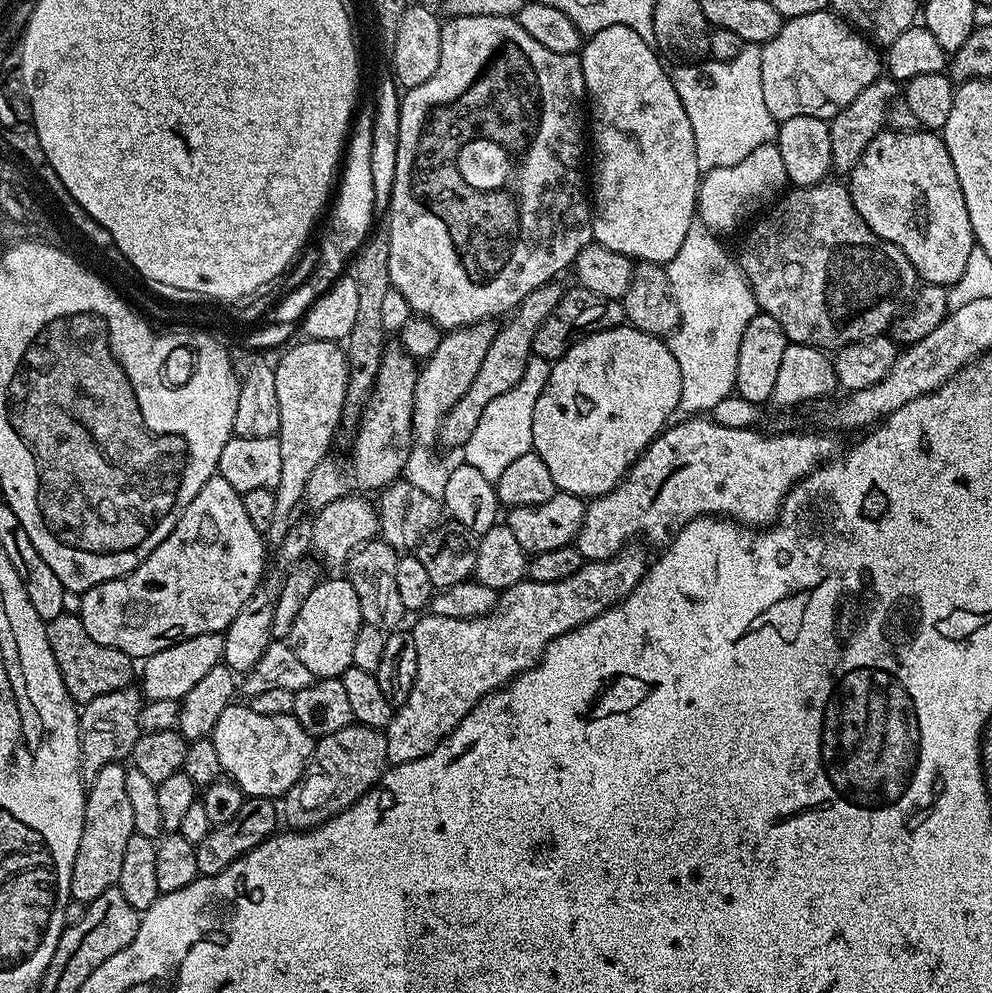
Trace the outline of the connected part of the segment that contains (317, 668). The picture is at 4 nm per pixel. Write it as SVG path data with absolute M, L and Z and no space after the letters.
M346 578L340 580L321 579L316 583L306 602L294 618L286 643L298 654L298 658L310 670L313 678L339 678L352 667L354 637L364 623L362 610L358 606L358 594Z

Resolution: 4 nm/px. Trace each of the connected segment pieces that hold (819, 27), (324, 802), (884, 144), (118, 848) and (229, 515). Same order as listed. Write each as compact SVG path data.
M831 10L787 17L782 30L763 44L760 57L762 98L778 122L799 116L831 121L882 72L881 53Z
M350 723L334 734L315 741L304 775L282 797L282 820L289 829L307 830L325 824L331 816L346 810L362 794L380 783L381 771L389 767L386 735L364 724Z
M932 130L882 131L870 146L866 146L860 164L854 166L846 183L858 214L862 214L862 222L866 222L878 238L898 246L902 254L910 258L917 277L924 284L951 286L960 281L974 241L970 214L966 214L966 202L962 198L962 186L958 186L958 174L954 174L954 162L950 162L950 150L946 150L943 135Z
M123 763L107 764L91 777L84 797L84 825L82 838L78 842L78 854L74 858L74 870L70 878L70 894L72 899L87 906L98 898L98 894L106 894L106 890L116 887L118 874L122 874L122 854L126 850L126 842L130 842L134 826L134 810L130 810L130 798L126 795L126 768Z
M220 475L211 476L202 490L186 506L178 518L174 530L148 555L133 572L102 582L79 597L78 615L86 634L102 646L114 646L122 654L133 658L145 658L167 647L174 646L188 636L223 633L265 579L265 537L250 523L241 492L234 490L230 482Z

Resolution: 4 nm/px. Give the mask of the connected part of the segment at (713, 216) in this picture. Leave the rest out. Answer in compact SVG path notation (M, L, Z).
M772 142L758 146L758 150L754 150L745 160L734 166L710 168L703 173L698 197L699 223L709 232L732 232L747 216L755 217L788 187L788 175L786 166L782 166L780 149Z

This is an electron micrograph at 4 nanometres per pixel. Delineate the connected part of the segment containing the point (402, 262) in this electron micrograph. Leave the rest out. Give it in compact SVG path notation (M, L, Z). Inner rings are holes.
M462 16L445 19L442 24L442 58L438 62L438 70L434 70L430 82L422 82L422 86L414 86L407 89L400 97L400 121L398 122L398 146L397 165L394 171L394 182L392 196L386 209L388 216L388 245L390 246L390 285L406 298L413 313L418 316L425 316L432 320L441 330L464 328L467 324L482 324L491 321L492 316L503 317L511 313L523 300L527 298L538 286L553 283L559 272L564 272L575 265L578 254L588 244L593 243L592 221L594 219L593 209L590 207L590 196L584 193L584 144L586 148L586 93L584 91L584 79L582 78L582 66L579 55L576 54L554 54L554 50L546 50L539 42L534 42L526 30L513 17L510 16Z

